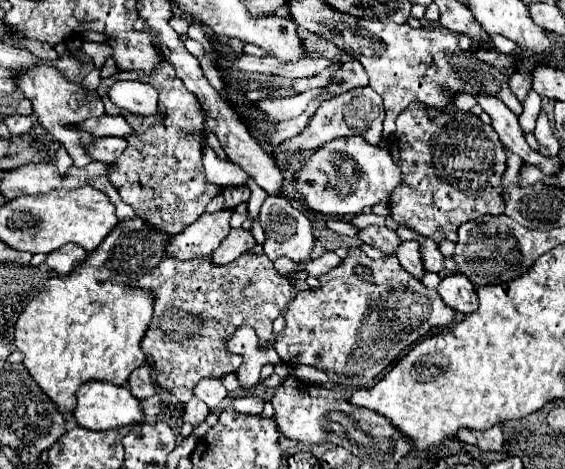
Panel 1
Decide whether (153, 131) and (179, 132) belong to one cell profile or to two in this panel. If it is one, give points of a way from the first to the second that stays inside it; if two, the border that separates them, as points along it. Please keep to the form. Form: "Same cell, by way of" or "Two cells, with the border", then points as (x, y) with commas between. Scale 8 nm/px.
Same cell, by way of (162, 135)

